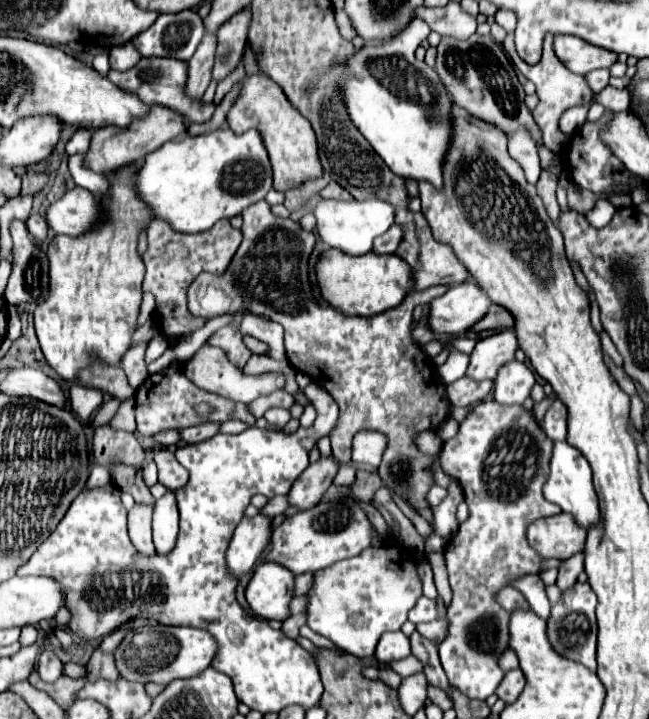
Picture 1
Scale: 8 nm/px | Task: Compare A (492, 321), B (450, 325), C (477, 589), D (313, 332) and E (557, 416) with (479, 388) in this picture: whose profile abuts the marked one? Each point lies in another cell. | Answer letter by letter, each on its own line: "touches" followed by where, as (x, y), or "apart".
A: apart
B: apart
C: touches (481, 400)
D: touches (448, 394)
E: apart

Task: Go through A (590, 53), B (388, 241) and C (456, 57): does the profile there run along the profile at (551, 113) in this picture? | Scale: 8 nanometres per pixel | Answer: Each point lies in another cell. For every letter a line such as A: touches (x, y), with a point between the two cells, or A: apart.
A: touches (563, 63)
B: apart
C: touches (507, 55)

